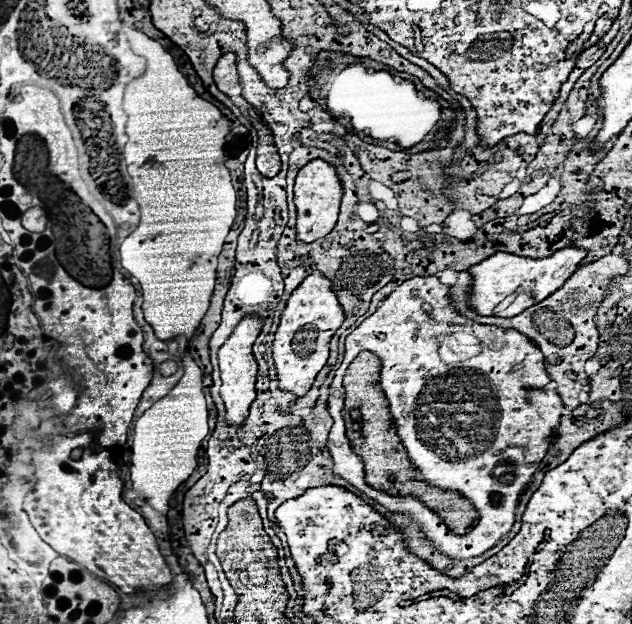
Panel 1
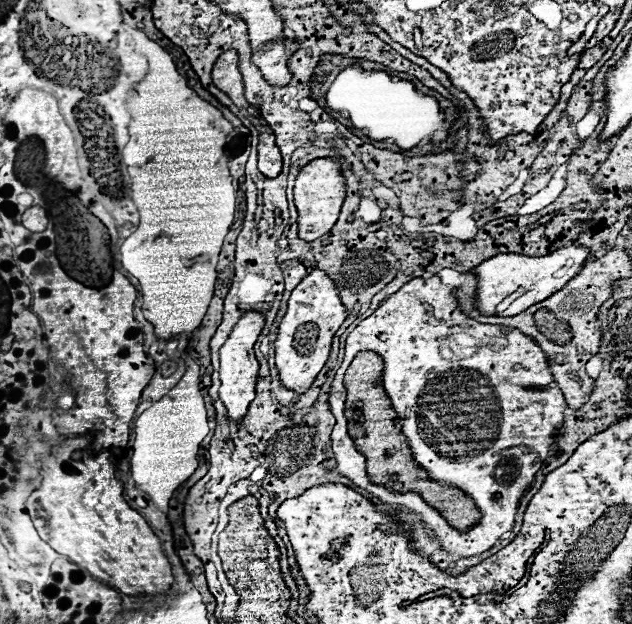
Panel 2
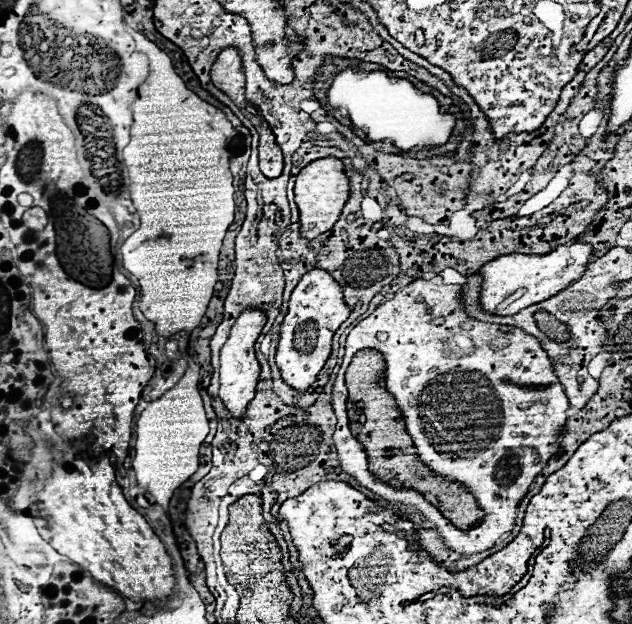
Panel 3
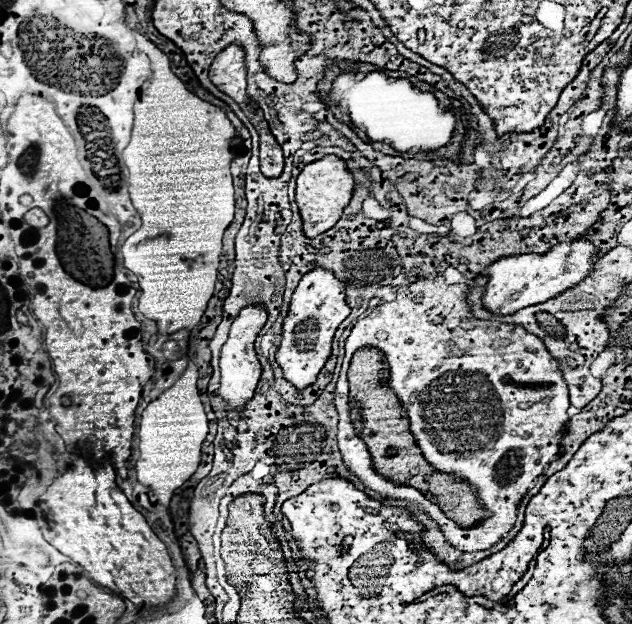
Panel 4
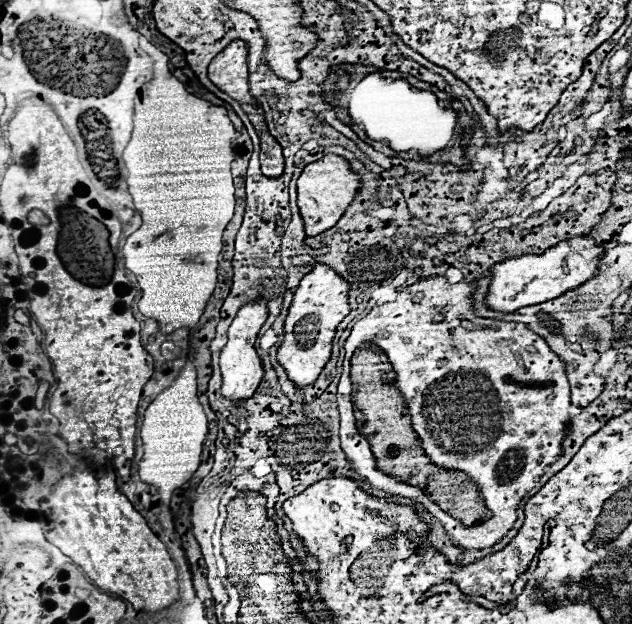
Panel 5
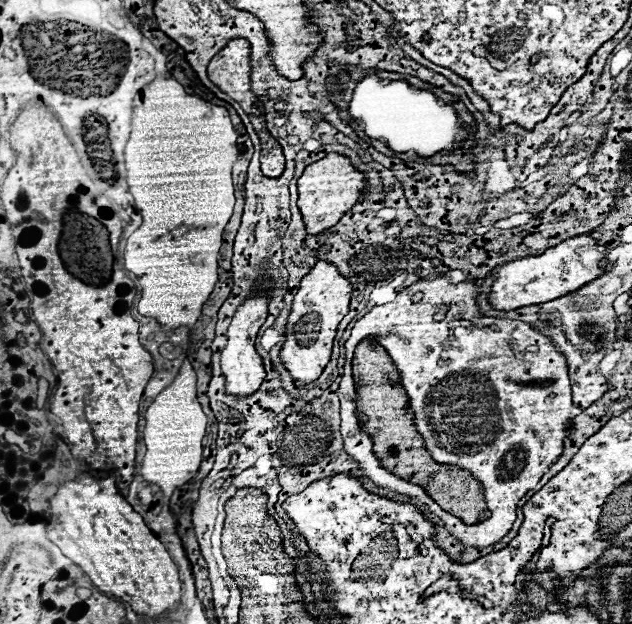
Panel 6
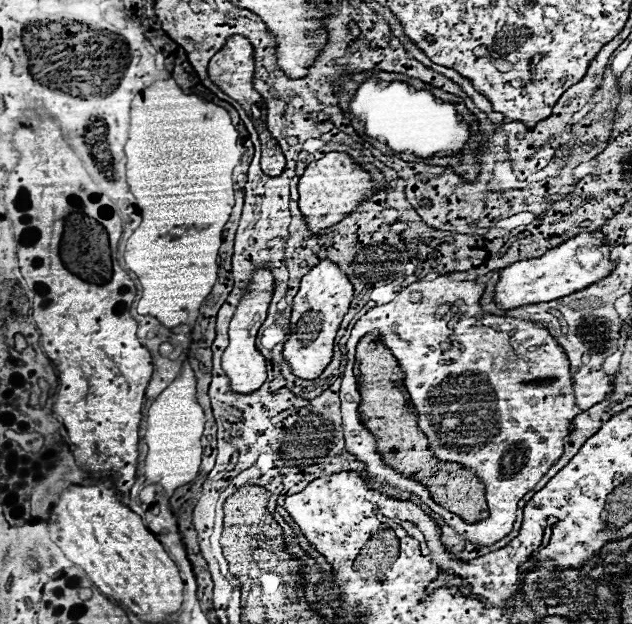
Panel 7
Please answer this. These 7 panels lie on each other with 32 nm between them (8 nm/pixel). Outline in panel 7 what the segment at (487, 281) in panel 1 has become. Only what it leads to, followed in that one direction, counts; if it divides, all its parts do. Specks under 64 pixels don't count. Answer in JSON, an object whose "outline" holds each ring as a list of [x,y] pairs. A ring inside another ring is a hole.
{"outline":[[[578,234],[576,238],[570,238],[568,242],[562,242],[560,246],[548,250],[540,258],[518,260],[510,266],[500,268],[500,280],[494,288],[494,302],[498,306],[504,306],[504,310],[550,302],[598,282],[610,274],[614,266],[616,262],[610,260],[610,246],[604,244],[604,240],[598,240],[592,234]]]}

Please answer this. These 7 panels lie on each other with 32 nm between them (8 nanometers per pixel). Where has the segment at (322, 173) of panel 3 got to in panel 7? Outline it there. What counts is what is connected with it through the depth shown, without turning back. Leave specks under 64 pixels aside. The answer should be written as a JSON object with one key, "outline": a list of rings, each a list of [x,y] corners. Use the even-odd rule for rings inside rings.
{"outline":[[[328,152],[322,160],[308,164],[300,178],[300,198],[298,206],[304,214],[308,230],[312,234],[338,224],[346,214],[350,214],[360,202],[374,194],[374,184],[370,174],[362,170],[348,154],[344,152]]]}

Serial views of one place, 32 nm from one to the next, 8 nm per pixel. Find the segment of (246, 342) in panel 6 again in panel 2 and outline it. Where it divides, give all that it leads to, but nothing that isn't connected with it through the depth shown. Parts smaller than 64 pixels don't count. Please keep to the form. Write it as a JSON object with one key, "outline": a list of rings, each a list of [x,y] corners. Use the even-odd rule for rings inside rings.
{"outline":[[[246,312],[244,318],[238,320],[234,326],[230,338],[220,348],[220,400],[228,408],[228,420],[242,422],[242,418],[248,412],[250,402],[254,400],[254,388],[258,378],[258,362],[254,356],[254,342],[258,340],[260,332],[264,328],[264,316],[260,312]]]}

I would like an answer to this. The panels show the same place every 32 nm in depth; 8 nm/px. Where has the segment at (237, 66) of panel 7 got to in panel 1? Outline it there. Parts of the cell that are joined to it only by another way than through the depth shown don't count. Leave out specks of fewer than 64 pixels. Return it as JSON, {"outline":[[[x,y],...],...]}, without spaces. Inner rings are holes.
{"outline":[[[232,52],[224,54],[218,60],[214,68],[214,82],[226,96],[230,96],[230,100],[242,110],[242,114],[248,116],[250,104],[242,98],[242,86],[238,84],[238,72],[236,72],[236,56]]]}

